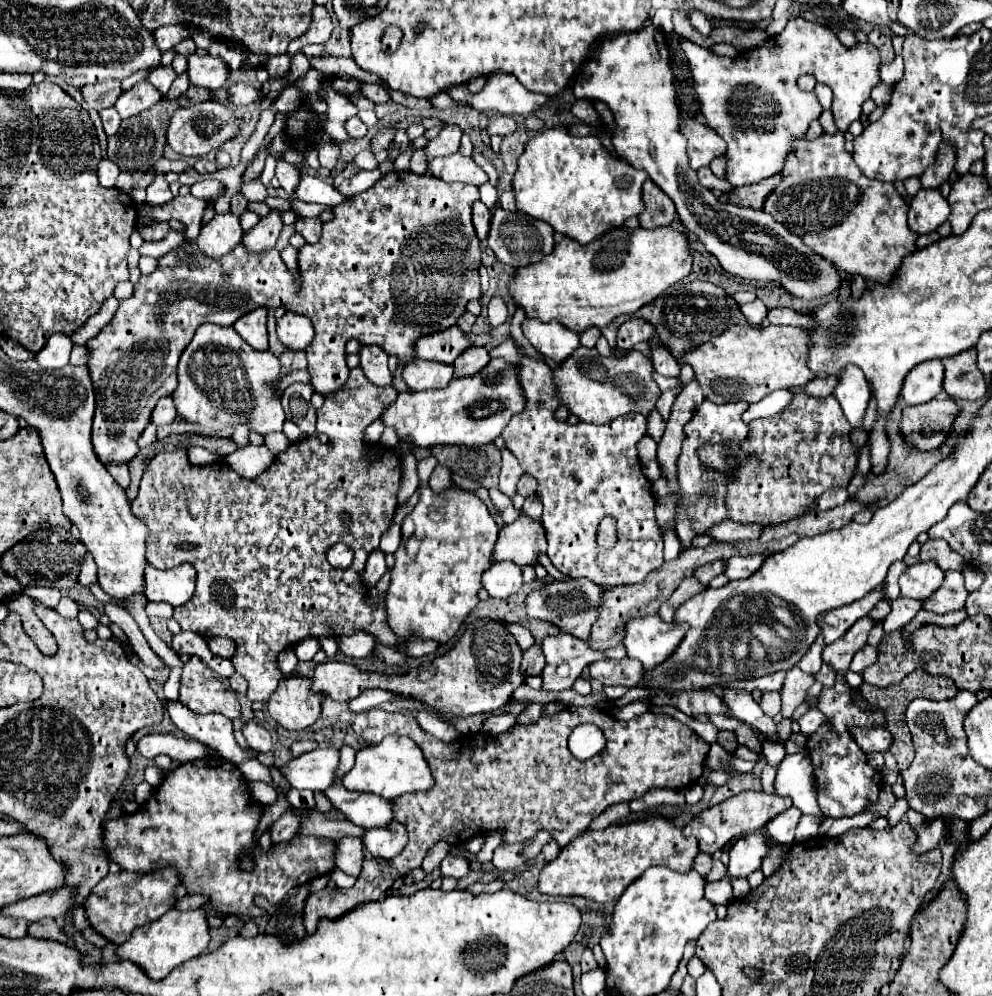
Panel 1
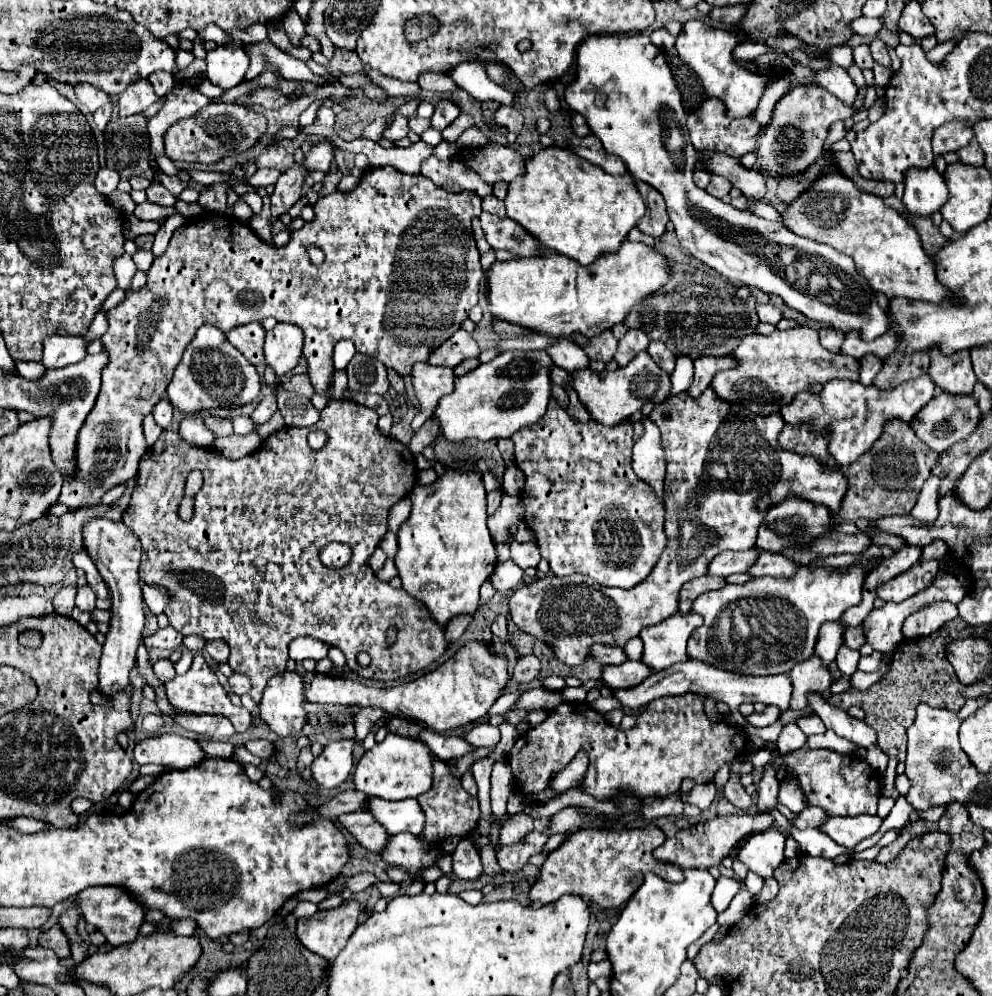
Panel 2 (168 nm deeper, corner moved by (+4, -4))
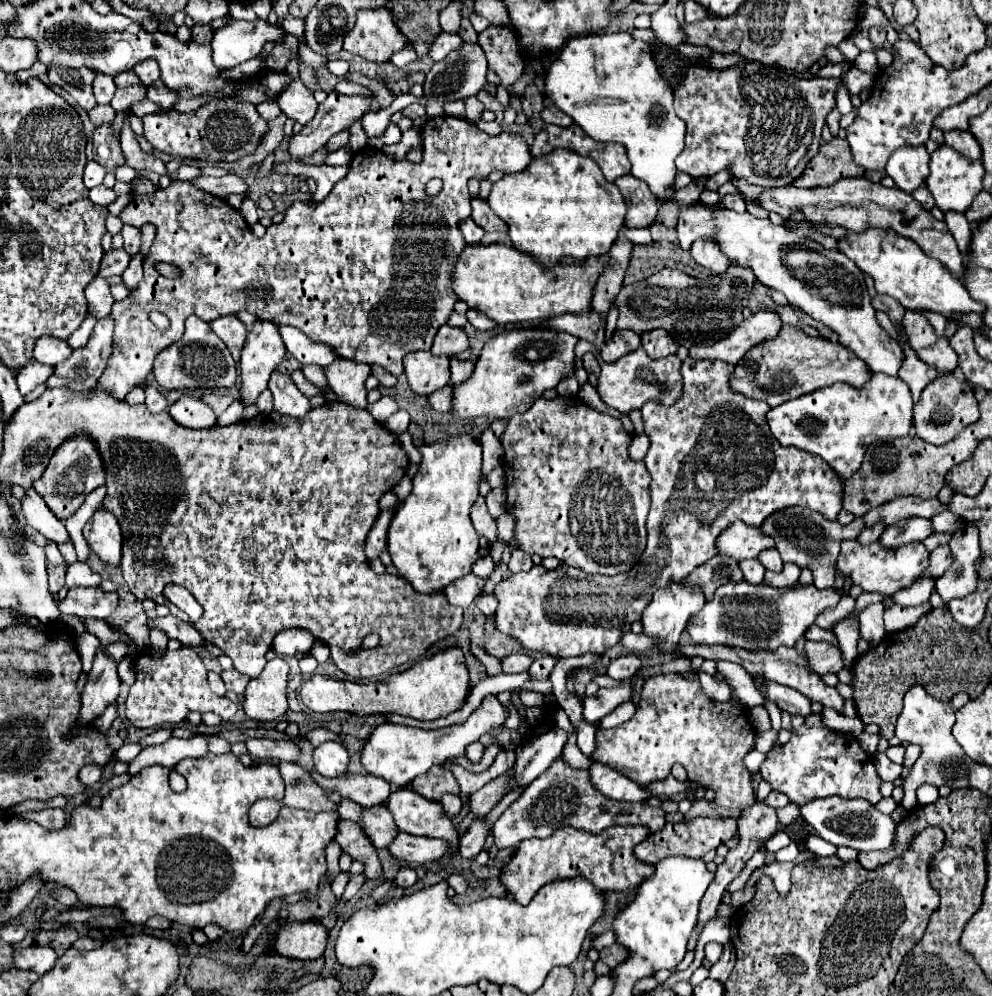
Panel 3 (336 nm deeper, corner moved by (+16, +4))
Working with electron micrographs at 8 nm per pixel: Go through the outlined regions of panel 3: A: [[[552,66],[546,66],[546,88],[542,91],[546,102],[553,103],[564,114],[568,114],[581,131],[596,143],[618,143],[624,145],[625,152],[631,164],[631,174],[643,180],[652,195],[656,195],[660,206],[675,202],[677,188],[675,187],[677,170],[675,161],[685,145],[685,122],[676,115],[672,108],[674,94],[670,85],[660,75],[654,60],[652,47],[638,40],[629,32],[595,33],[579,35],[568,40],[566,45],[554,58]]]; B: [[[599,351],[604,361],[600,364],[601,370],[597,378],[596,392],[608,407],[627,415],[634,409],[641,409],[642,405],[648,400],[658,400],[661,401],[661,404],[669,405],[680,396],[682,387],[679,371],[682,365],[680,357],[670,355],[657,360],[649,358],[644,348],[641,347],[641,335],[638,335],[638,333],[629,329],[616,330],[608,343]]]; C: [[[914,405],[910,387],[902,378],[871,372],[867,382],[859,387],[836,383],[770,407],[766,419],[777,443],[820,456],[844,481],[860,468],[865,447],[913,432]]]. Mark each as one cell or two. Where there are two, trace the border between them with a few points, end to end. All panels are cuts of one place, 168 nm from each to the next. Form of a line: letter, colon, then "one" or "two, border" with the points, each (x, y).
A: one
B: two, border (640, 347), (638, 346), (628, 351), (614, 361), (603, 362)
C: one

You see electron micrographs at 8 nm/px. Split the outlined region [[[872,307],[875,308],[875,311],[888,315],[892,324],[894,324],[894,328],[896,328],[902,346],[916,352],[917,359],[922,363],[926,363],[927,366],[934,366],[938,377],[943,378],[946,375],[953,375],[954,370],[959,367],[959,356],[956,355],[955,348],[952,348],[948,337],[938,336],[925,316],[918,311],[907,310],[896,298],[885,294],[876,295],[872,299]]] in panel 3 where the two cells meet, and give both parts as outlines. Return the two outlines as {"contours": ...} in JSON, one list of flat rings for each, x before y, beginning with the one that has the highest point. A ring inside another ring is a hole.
{"contours":[[[885,294,876,295,876,297,872,299,872,307,875,308,875,311,888,315,892,324,894,324,894,328,896,328,902,346,908,347,908,335,906,329,902,326,904,313,907,309,904,308,896,298]],[[907,310,902,326,908,335,907,348,916,352,919,361,934,366,938,377,953,375,959,367,959,356,948,337,938,336,929,320,918,311]]]}

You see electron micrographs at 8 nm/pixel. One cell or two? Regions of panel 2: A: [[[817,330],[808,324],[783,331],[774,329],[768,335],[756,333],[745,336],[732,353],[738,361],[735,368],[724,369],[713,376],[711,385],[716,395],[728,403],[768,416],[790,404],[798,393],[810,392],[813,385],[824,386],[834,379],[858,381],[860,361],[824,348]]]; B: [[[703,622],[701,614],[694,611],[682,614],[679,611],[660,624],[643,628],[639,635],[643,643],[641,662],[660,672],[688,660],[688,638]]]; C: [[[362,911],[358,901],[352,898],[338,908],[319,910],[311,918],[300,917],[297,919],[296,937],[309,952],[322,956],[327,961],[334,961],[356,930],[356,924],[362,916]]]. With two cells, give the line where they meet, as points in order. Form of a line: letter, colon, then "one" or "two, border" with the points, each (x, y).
A: one
B: one
C: one

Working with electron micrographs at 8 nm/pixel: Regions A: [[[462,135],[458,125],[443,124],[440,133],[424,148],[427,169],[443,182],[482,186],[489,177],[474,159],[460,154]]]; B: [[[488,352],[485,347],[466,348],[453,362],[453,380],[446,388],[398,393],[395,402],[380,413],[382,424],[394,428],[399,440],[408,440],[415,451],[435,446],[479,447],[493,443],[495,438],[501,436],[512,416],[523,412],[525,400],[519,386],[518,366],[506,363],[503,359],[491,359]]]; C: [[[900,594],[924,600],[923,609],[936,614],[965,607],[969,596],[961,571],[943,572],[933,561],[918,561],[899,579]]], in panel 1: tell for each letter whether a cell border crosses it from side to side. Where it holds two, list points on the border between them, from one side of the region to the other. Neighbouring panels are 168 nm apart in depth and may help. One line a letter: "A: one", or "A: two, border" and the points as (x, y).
A: two, border (458, 152), (434, 157), (427, 163)
B: two, border (491, 359), (482, 370), (474, 375), (453, 378)
C: two, border (945, 573), (940, 585), (924, 601)

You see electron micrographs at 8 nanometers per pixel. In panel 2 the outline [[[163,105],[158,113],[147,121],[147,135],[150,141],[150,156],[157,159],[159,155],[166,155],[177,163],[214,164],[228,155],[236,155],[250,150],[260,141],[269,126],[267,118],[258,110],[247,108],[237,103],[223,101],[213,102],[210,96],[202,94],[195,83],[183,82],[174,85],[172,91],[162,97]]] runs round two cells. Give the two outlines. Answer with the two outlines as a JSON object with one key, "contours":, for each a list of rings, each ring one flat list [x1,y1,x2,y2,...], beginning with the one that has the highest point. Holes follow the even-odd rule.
{"contours":[[[188,82,174,85,172,91,165,93,162,100,163,105,158,113,147,121,147,135,150,141,150,156,155,160,157,159,157,156,165,155,163,136,166,133,166,130,168,130,168,127,173,126,179,120,195,116,195,114,200,112,203,108,214,104,212,98,202,94,202,92,198,90,198,86,195,83,192,84]],[[215,101,195,116,179,120,168,127,163,136,165,155,175,164,214,164,228,155,250,150,260,141,269,126,267,118,258,110,237,103]]]}

